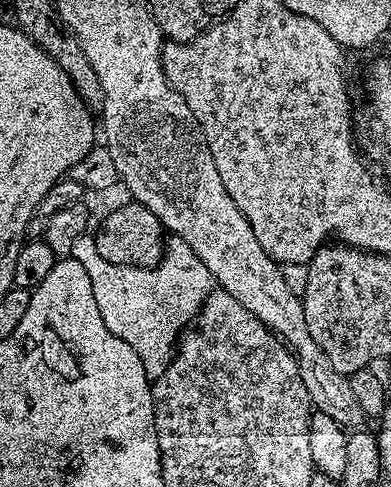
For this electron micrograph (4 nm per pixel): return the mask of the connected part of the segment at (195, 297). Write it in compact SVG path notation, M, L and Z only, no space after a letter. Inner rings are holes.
M88 233L75 240L71 256L83 264L91 279L91 292L95 292L95 304L99 304L103 324L123 344L135 348L135 356L143 362L143 372L156 380L171 364L182 330L196 319L201 305L215 289L207 264L195 256L183 239L174 237L166 241L161 261L148 268L120 266L103 260Z

